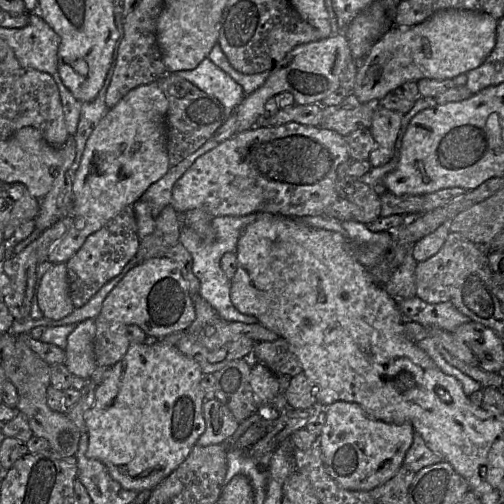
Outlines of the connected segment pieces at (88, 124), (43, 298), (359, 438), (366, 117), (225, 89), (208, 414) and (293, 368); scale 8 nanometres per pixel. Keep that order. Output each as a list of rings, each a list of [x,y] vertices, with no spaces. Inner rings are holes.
[[[121,37],[119,38],[113,52],[111,67],[106,75],[104,84],[98,94],[98,96],[90,102],[84,102],[81,106],[80,118],[77,125],[77,130],[75,135],[82,134],[84,137],[89,137],[102,120],[105,115],[110,110],[105,103],[106,91],[112,79],[114,66],[117,59],[117,50],[121,42]]]
[[[65,263],[54,264],[41,279],[37,292],[38,306],[43,316],[61,320],[75,309],[69,290]]]
[[[338,400],[323,407],[326,419],[318,437],[327,472],[343,489],[369,491],[393,478],[413,443],[411,423],[387,423],[366,414],[355,402]]]
[[[350,93],[338,105],[325,106],[320,127],[346,137],[359,128],[370,128],[376,104],[361,103]]]
[[[205,58],[195,69],[172,72],[191,82],[201,91],[217,98],[225,107],[225,118],[243,101],[243,88],[226,72]]]
[[[216,398],[204,400],[203,416],[206,428],[197,440],[197,445],[200,446],[225,442],[234,434],[240,424],[229,408]]]
[[[283,338],[256,342],[251,353],[258,362],[266,365],[276,375],[292,377],[303,372],[298,358]]]

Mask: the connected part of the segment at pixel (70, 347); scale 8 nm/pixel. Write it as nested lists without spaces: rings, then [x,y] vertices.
[[[86,319],[78,323],[67,338],[64,364],[74,376],[88,379],[98,367],[94,353],[95,333],[95,319]]]

